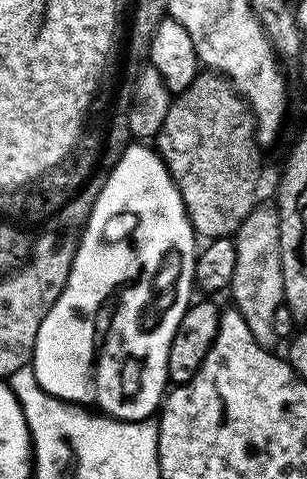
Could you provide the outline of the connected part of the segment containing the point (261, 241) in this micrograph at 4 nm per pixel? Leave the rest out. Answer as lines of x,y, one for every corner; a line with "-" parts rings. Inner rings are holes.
254,207
243,219
237,229
235,240
237,243
237,258
235,259
235,275
231,279
228,292
233,293
232,308
243,315
251,335
264,349
272,350
273,344
278,344
275,335
275,311
284,302
283,271
279,259
279,219
276,208
261,209

